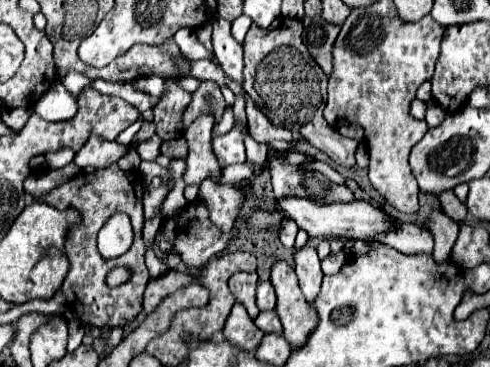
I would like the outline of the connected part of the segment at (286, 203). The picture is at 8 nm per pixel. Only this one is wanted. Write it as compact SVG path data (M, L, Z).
M283 197L275 201L275 209L283 213L283 217L297 223L299 229L309 233L309 237L347 237L347 239L365 239L373 237L391 227L391 217L385 211L375 209L367 201L351 201L351 203L315 203L311 199L301 197Z

